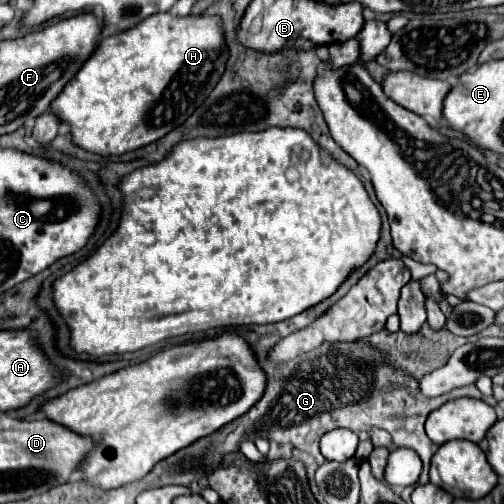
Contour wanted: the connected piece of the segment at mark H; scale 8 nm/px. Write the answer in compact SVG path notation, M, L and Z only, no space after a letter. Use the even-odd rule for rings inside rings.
M156 13L128 31L102 39L94 53L80 67L80 71L54 99L54 103L50 105L50 113L54 113L60 123L70 125L72 143L82 147L84 151L102 157L124 155L162 139L176 125L182 125L216 87L224 73L226 59L228 49L224 45L218 17L174 17L170 13Z

